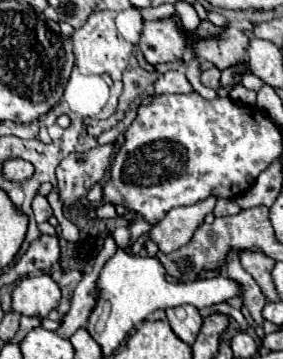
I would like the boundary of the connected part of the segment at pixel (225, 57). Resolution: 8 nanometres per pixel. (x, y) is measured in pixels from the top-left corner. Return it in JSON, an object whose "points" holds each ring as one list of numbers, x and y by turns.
{"points":[[230,25,220,37,210,37,194,43,194,53,204,57,206,61,212,61,222,71,238,61,244,61,246,47,248,39,244,31]]}

